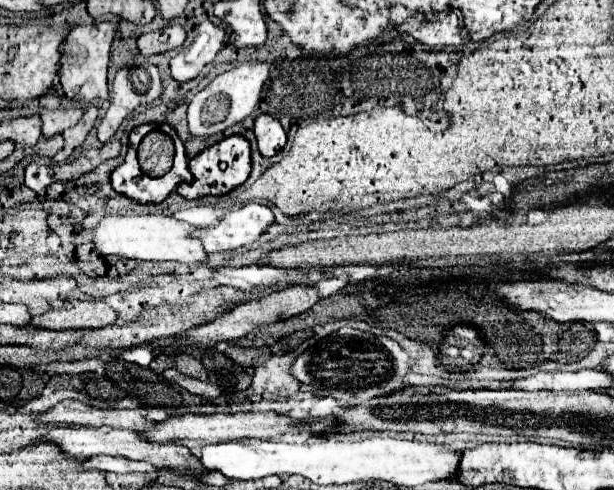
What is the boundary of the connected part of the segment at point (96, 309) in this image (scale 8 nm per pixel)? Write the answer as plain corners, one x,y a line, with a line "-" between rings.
73,302
73,308
55,308
41,316
33,316
31,326
63,330
63,328
103,328
115,324
117,312
105,302

